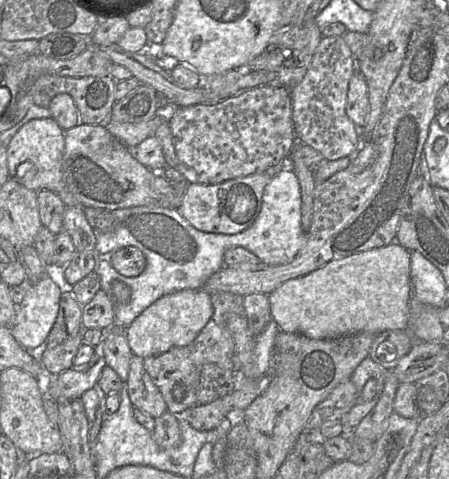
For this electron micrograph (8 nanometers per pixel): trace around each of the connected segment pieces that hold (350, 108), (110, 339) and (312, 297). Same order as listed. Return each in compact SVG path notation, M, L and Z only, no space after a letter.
M355 71L349 81L346 114L359 130L364 127L369 114L368 86L359 71Z
M107 330L104 336L106 366L112 368L123 383L128 379L130 361L133 356L125 330Z
M397 242L351 256L335 259L301 277L287 280L268 295L272 319L281 331L313 339L336 338L347 334L407 329L412 298L410 251Z

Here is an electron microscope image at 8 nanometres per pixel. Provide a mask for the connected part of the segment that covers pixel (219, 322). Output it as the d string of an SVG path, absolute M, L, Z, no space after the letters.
M216 292L211 294L211 303L213 314L193 342L144 359L144 368L162 394L167 410L175 415L184 415L196 405L196 390L201 369L205 364L212 363L222 369L234 371L234 342L225 315L227 313L246 315L243 297L229 292Z

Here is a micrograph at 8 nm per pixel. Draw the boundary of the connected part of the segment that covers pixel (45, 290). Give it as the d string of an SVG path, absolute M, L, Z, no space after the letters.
M48 275L36 283L26 284L25 296L16 306L14 320L10 326L13 337L26 350L44 347L58 315L61 293L61 288Z

